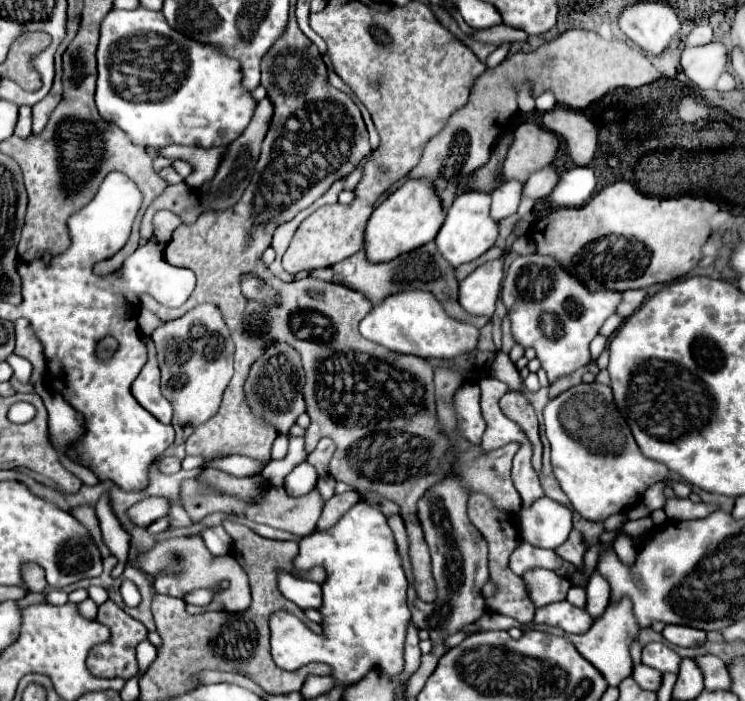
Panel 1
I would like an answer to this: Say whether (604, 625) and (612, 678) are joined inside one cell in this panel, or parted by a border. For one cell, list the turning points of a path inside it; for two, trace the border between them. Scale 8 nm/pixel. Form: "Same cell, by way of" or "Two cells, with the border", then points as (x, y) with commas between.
Same cell, by way of (609, 652)

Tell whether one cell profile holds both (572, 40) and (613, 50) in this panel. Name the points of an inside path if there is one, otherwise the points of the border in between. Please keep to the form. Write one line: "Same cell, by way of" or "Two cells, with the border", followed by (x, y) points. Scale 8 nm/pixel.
Same cell, by way of (588, 61)

